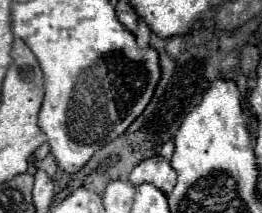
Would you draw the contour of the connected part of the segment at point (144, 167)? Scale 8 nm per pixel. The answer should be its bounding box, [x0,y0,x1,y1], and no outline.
[129,154,177,194]

